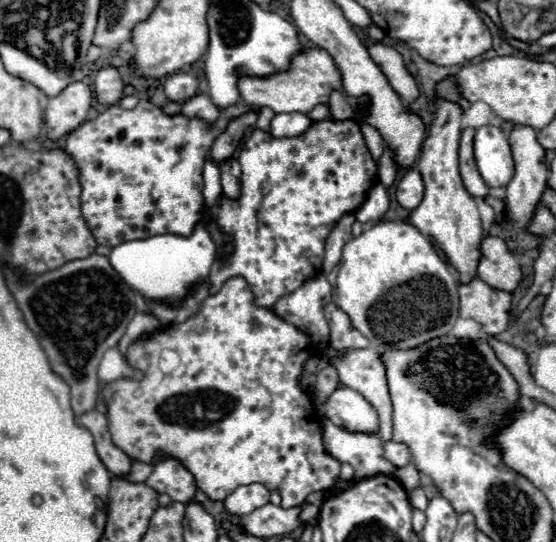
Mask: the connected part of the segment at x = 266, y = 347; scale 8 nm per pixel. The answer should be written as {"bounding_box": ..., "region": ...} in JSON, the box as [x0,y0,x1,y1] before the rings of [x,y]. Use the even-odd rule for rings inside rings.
{"bounding_box":[104,277,340,507],"region":[[[230,277],[218,293],[210,295],[204,299],[204,303],[200,305],[198,313],[190,319],[186,319],[184,323],[176,325],[176,327],[168,327],[162,331],[152,333],[150,337],[144,339],[136,339],[130,347],[128,347],[128,363],[142,371],[142,379],[138,381],[114,381],[110,385],[104,387],[104,401],[108,405],[108,421],[110,421],[110,433],[112,433],[112,441],[116,443],[116,447],[120,447],[128,457],[144,461],[144,463],[154,463],[156,455],[164,455],[164,457],[176,457],[184,463],[184,467],[188,467],[188,471],[196,477],[196,485],[214,501],[224,501],[236,487],[240,485],[248,485],[248,483],[264,483],[270,491],[278,489],[282,495],[282,507],[294,507],[300,505],[310,493],[314,491],[328,491],[332,487],[332,483],[338,479],[340,473],[340,463],[336,463],[336,459],[328,459],[328,455],[324,455],[324,447],[322,447],[322,439],[320,439],[320,425],[316,419],[316,409],[312,403],[310,393],[304,393],[302,385],[300,385],[300,377],[302,377],[302,365],[306,363],[306,359],[312,355],[312,347],[310,347],[310,339],[298,331],[296,327],[292,327],[290,323],[286,323],[284,319],[280,319],[272,309],[262,309],[254,305],[254,295],[248,287],[248,283],[242,277]],[[172,349],[178,353],[180,363],[164,373],[160,369],[160,355],[162,351]]]}

